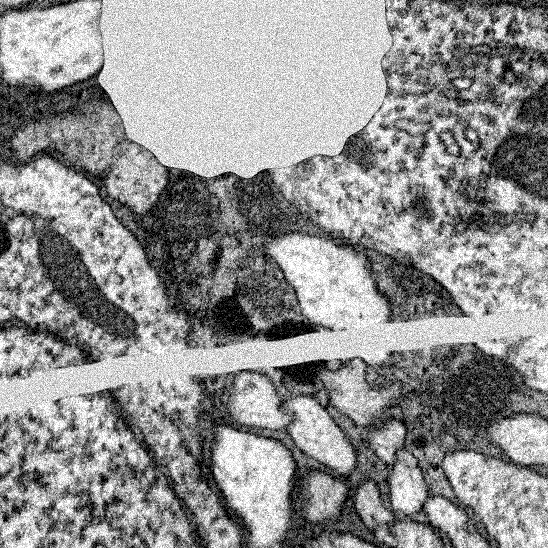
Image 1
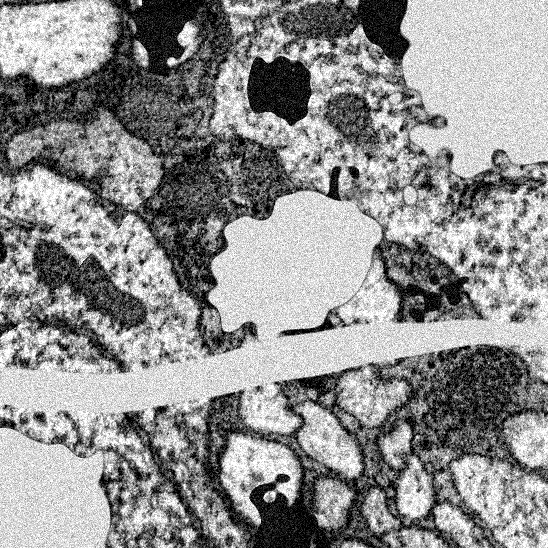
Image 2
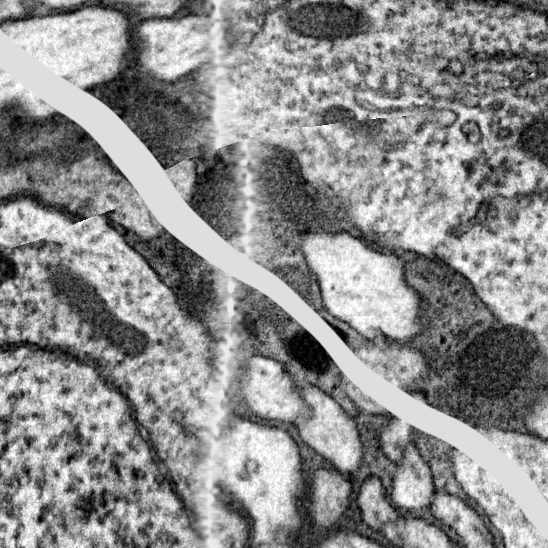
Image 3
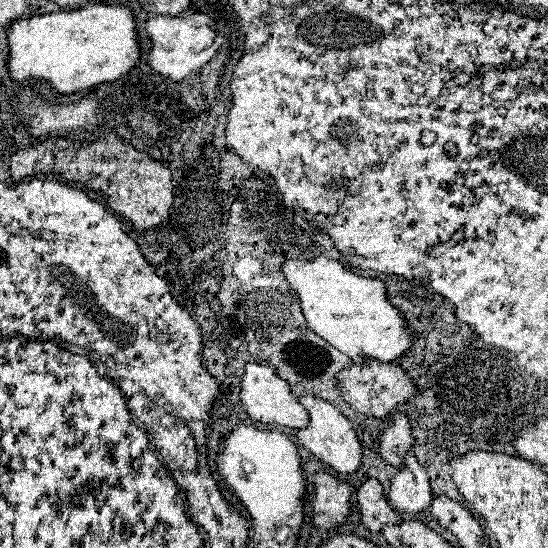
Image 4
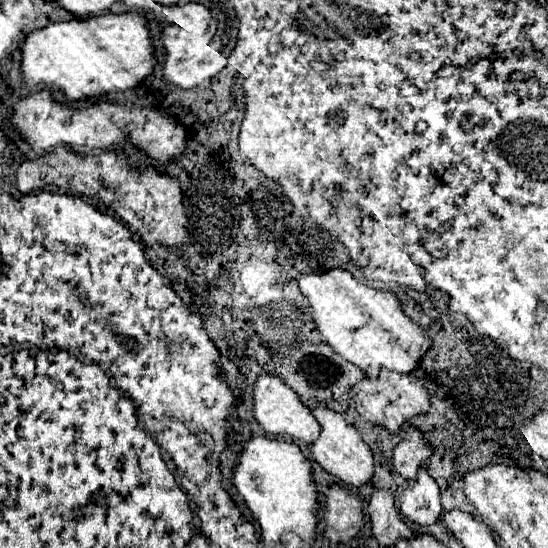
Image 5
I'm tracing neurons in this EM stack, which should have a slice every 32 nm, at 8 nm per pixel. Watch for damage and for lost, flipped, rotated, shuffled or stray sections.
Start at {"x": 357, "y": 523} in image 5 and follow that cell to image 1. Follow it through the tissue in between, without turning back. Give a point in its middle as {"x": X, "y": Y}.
{"x": 320, "y": 495}

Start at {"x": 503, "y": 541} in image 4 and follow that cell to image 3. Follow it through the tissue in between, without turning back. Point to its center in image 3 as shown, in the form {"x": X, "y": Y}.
{"x": 545, "y": 486}

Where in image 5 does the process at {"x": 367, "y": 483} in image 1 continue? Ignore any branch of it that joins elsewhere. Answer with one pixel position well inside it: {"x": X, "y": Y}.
{"x": 387, "y": 526}

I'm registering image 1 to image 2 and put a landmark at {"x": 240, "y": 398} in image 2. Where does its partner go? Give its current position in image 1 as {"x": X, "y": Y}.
{"x": 235, "y": 395}

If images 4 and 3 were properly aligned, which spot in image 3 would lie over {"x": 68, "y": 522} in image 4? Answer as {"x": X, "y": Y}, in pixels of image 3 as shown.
{"x": 72, "y": 535}

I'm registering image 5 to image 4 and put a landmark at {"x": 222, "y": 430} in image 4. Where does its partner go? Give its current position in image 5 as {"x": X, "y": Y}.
{"x": 231, "y": 440}

